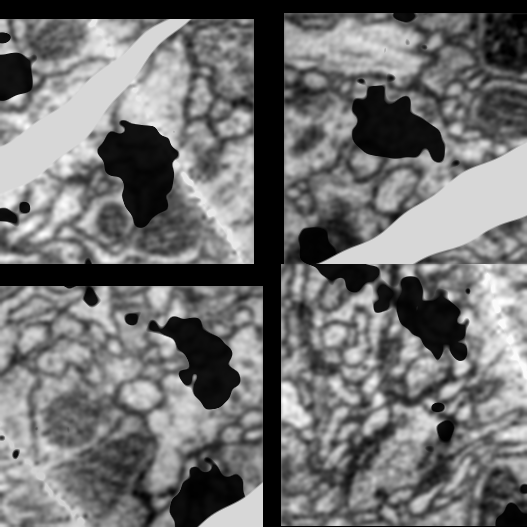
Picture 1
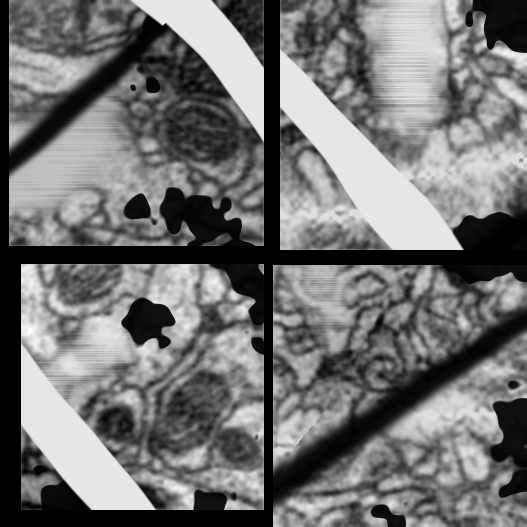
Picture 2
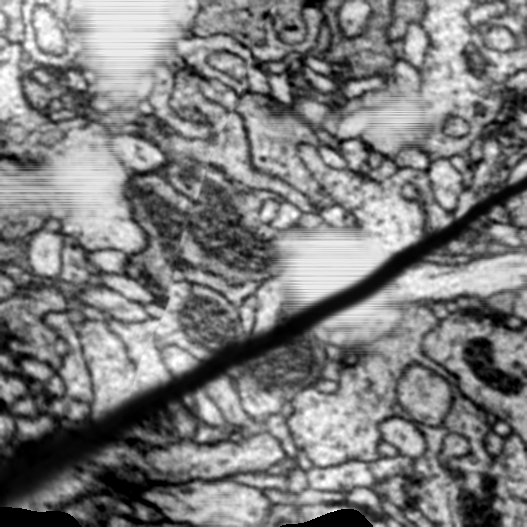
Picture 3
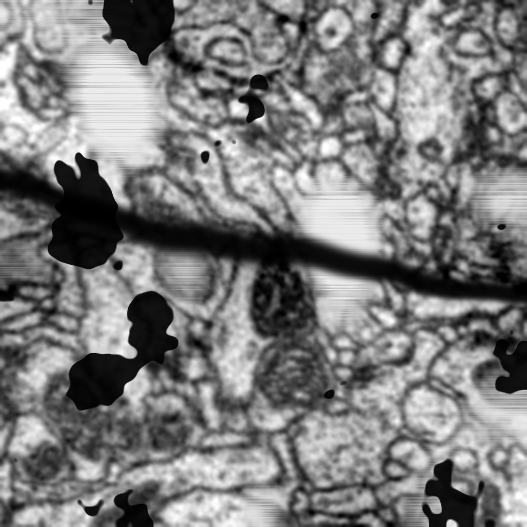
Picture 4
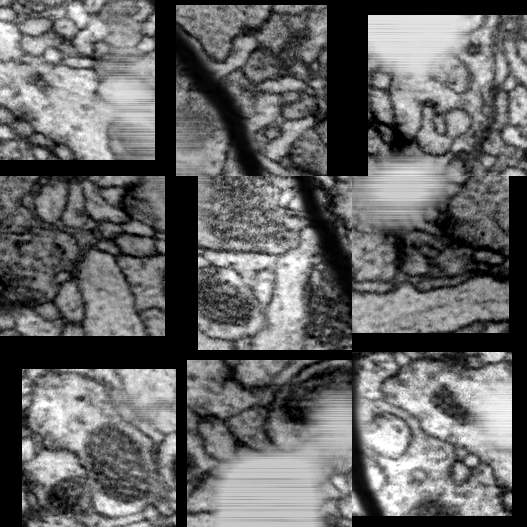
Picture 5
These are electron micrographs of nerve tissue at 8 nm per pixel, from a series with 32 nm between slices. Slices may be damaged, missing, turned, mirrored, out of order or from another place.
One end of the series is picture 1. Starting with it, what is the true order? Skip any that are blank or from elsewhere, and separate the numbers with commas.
1, 5, 2, 3, 4

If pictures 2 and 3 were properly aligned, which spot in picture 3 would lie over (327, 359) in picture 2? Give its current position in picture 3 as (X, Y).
(291, 102)

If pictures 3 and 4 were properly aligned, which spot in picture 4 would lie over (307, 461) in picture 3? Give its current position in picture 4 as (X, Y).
(310, 481)

